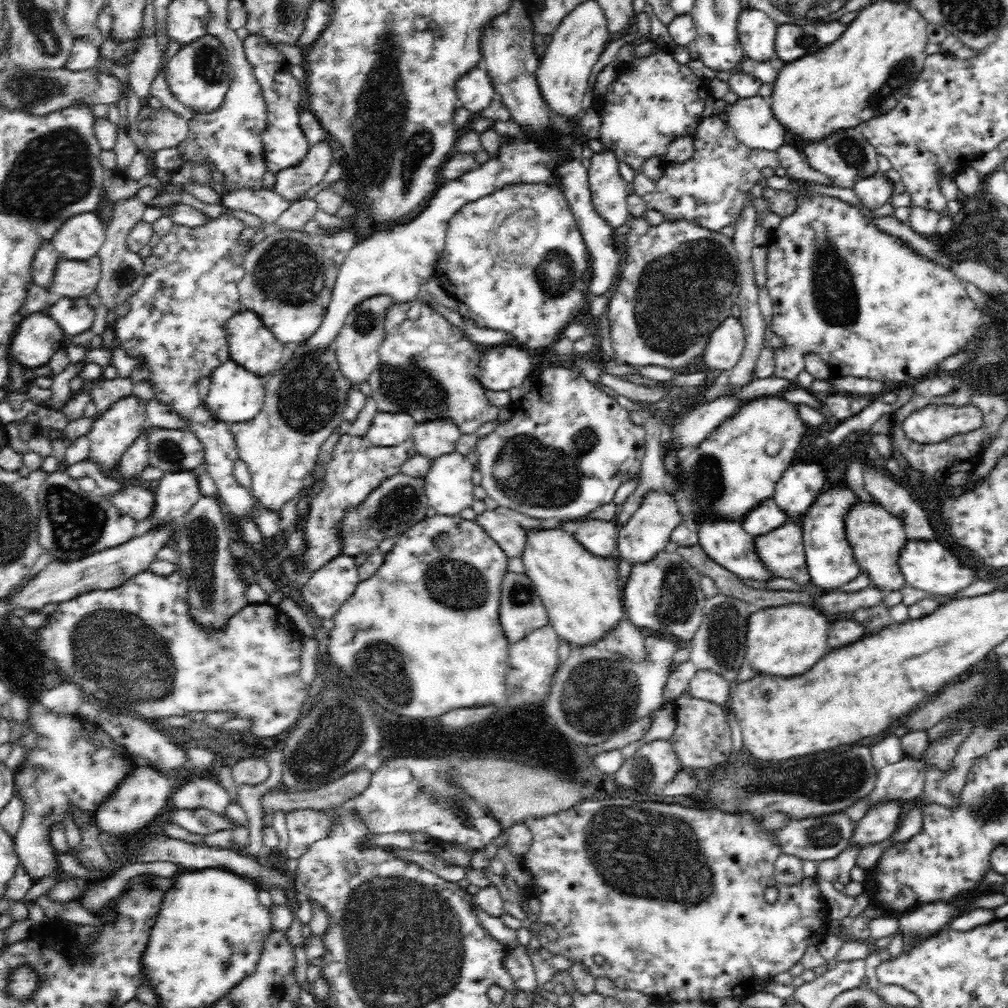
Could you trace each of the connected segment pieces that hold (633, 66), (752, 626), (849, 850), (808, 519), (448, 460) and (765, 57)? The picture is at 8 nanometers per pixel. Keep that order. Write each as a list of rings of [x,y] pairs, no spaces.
[[[660,47],[658,52],[646,58],[635,58],[632,63],[623,64],[618,77],[607,87],[607,92],[602,99],[604,106],[600,113],[601,126],[599,139],[605,150],[613,151],[618,161],[624,161],[636,170],[648,159],[659,157],[663,164],[669,144],[677,137],[685,137],[692,134],[692,130],[698,126],[700,114],[704,111],[706,98],[711,96],[709,84],[704,78],[698,78],[685,64],[678,64],[674,56],[666,49]]]
[[[802,603],[766,607],[753,612],[748,621],[746,660],[756,674],[795,677],[810,670],[826,652],[830,624],[828,617]]]
[[[851,842],[836,858],[821,860],[816,863],[816,874],[826,882],[842,882],[848,885],[851,880],[851,870],[857,865],[856,859],[864,846]]]
[[[842,482],[826,484],[820,496],[816,498],[816,502],[808,508],[808,512],[804,513],[800,522],[810,581],[826,592],[849,583],[861,574],[860,566],[856,563],[852,546],[847,538],[848,513],[856,508],[856,504],[862,504],[862,501]]]
[[[456,451],[431,462],[423,486],[430,507],[438,515],[458,516],[462,510],[471,508],[474,502],[472,472],[475,469],[474,464]]]
[[[744,9],[738,24],[738,37],[744,56],[756,62],[772,62],[777,59],[775,46],[778,29],[768,14]]]

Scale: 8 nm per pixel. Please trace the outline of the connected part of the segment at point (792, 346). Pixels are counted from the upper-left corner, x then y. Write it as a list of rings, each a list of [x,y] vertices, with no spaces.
[[[796,194],[799,200],[799,208],[790,216],[782,217],[781,223],[771,231],[768,242],[768,266],[766,266],[766,286],[772,302],[772,330],[784,340],[784,345],[774,349],[775,374],[784,378],[795,380],[800,372],[804,371],[804,356],[812,353],[818,354],[830,368],[830,378],[835,380],[845,376],[858,376],[860,378],[871,378],[880,382],[897,382],[906,384],[910,378],[924,378],[934,375],[940,362],[946,358],[962,352],[979,332],[982,332],[984,321],[987,317],[982,313],[968,293],[964,282],[960,281],[952,271],[945,269],[927,258],[916,255],[912,248],[898,241],[898,237],[885,233],[876,227],[873,218],[863,215],[857,207],[842,201],[838,197],[820,194]]]

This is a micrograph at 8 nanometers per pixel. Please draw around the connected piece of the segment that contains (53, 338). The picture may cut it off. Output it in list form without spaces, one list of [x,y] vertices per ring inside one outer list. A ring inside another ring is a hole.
[[[34,312],[16,326],[9,353],[22,367],[44,366],[55,352],[65,347],[67,337],[63,328],[48,313]]]

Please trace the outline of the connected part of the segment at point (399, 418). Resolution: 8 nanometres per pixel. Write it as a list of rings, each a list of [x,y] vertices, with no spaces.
[[[379,412],[374,416],[366,436],[374,446],[396,446],[412,439],[416,425],[409,414]]]

